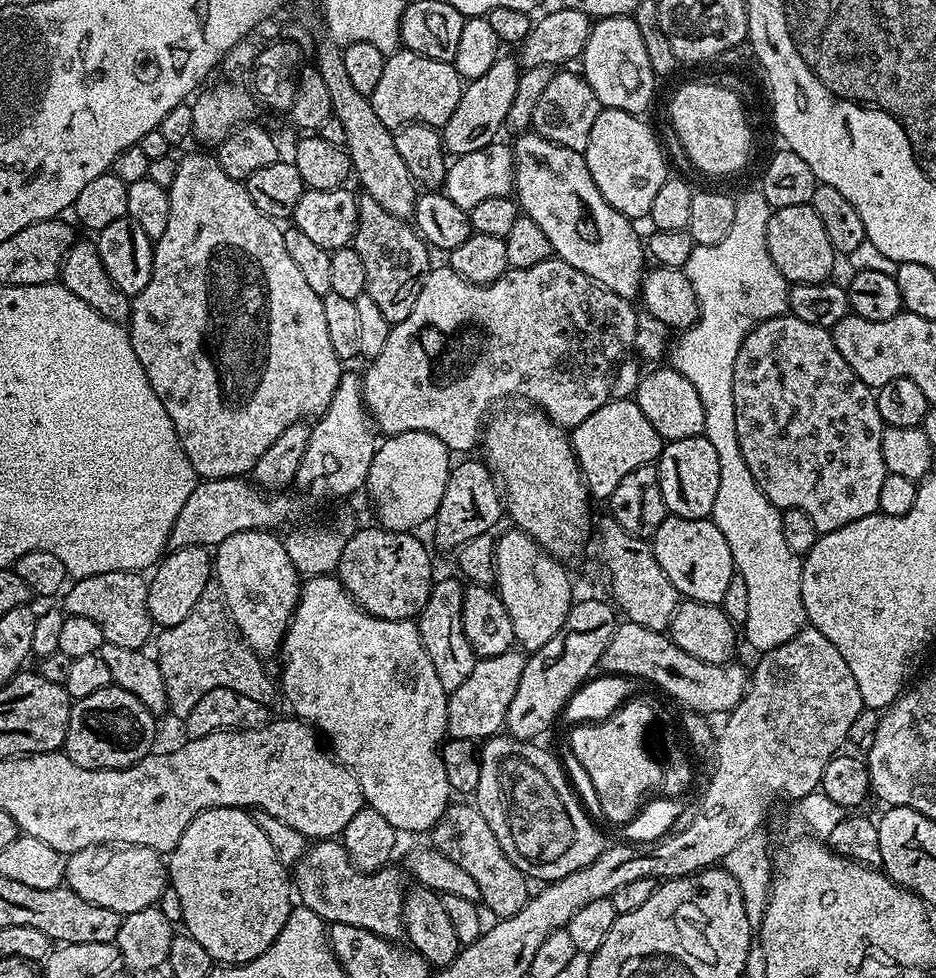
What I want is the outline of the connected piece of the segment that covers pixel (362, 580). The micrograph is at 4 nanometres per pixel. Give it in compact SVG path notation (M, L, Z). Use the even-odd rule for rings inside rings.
M357 527L342 550L335 575L364 611L383 620L412 620L419 617L434 583L428 548L411 531L390 532L387 528Z

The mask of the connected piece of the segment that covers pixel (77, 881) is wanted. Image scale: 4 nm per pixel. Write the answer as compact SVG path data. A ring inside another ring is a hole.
M95 844L93 848L78 850L65 859L64 884L74 890L78 898L86 898L86 902L127 914L159 905L160 895L169 887L170 881L165 857L153 848L137 844Z

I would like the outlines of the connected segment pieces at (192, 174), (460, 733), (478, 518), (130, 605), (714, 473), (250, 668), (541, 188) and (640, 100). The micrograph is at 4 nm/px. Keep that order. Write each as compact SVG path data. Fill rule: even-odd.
M196 150L189 156L179 157L174 182L168 187L170 198L170 219L166 222L166 231L162 238L154 241L154 266L150 274L150 282L146 282L146 290L131 297L132 313L128 315L126 327L128 337L134 346L134 354L138 354L138 362L142 362L142 370L146 370L146 378L158 394L158 402L166 406L166 414L170 414L170 422L174 422L174 430L180 439L186 458L194 466L197 477L206 480L243 477L251 473L253 466L270 450L278 434L286 430L286 426L307 421L307 416L319 418L330 406L330 398L334 398L334 390L338 390L338 382L342 375L342 362L338 354L334 354L334 346L330 346L330 337L326 331L326 317L322 315L322 298L310 290L304 275L298 271L298 265L290 259L286 251L286 242L281 225L271 220L250 198L247 187L241 181L230 178L226 170L218 163L215 155L204 150Z
M520 650L477 659L470 678L466 678L466 682L462 682L462 686L455 688L448 697L448 736L451 739L483 742L504 728L510 701L522 678L525 659L525 653Z
M464 458L461 464L453 463L448 473L448 481L446 482L446 494L442 494L442 502L438 506L434 517L434 525L436 524L436 544L440 548L452 548L458 550L466 542L470 542L470 538L478 538L479 536L489 535L493 530L492 527L499 522L500 516L502 520L502 492L498 487L497 477L490 471L483 459L468 460L472 458Z
M107 572L72 580L70 587L63 593L63 600L62 608L67 615L90 618L101 628L107 643L144 648L147 640L149 643L153 639L154 625L148 609L148 580L141 573Z
M704 435L667 441L661 447L658 467L662 498L671 515L691 520L706 520L711 517L714 510L714 498L718 494L718 453L714 451L714 446L710 446L710 442Z
M209 582L198 602L194 602L194 610L190 610L178 626L163 629L155 637L155 644L154 655L162 670L162 682L166 682L168 708L177 718L188 716L190 710L198 706L202 694L219 688L246 694L246 698L254 698L259 704L272 706L276 696L278 700L277 681L268 677L265 661L257 656L236 628L218 583Z
M531 130L517 135L515 140L514 199L521 213L538 222L559 259L614 290L614 294L635 301L646 271L646 248L642 236L636 233L637 225L602 198L582 152L558 146Z
M632 16L597 19L590 30L590 38L586 38L583 64L583 78L590 90L594 90L601 106L637 114L644 114L651 106L658 77L650 66L650 54L646 54L640 25Z

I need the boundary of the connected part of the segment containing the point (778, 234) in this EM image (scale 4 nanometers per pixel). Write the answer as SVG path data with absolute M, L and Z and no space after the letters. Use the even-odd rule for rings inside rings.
M811 204L798 206L782 206L775 209L766 226L766 246L770 250L770 258L774 266L792 284L823 284L829 279L838 260L838 253L830 246L830 238L826 238L826 229L814 214Z

